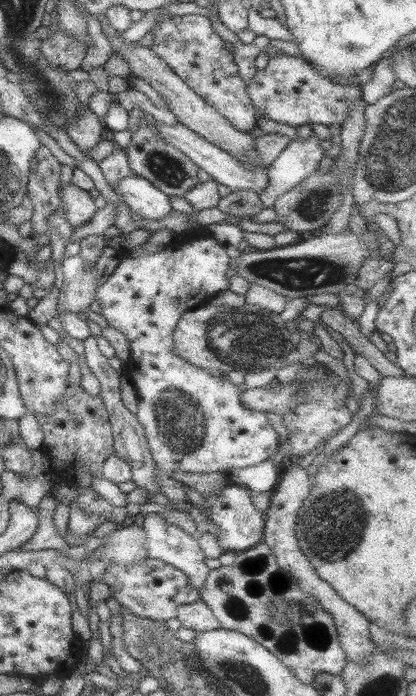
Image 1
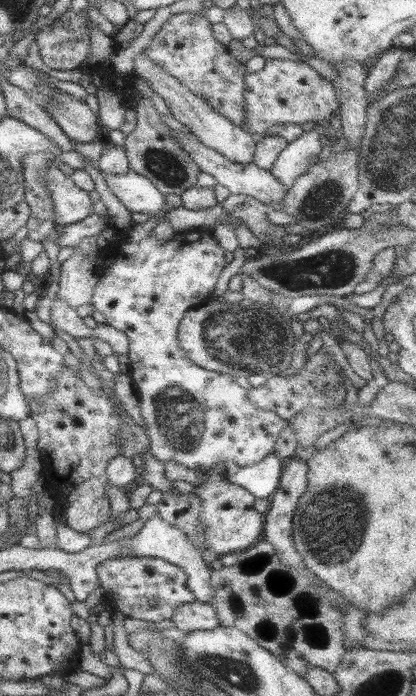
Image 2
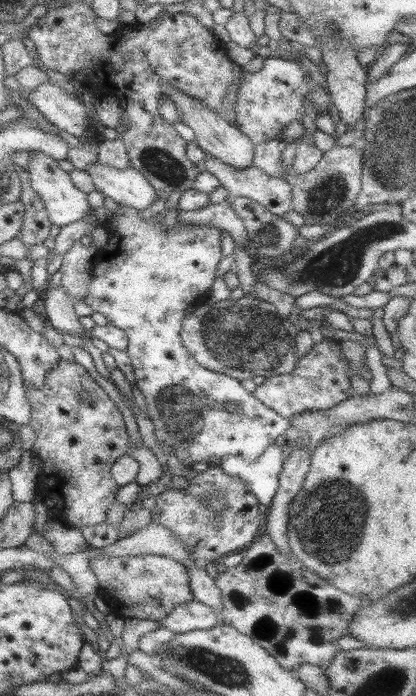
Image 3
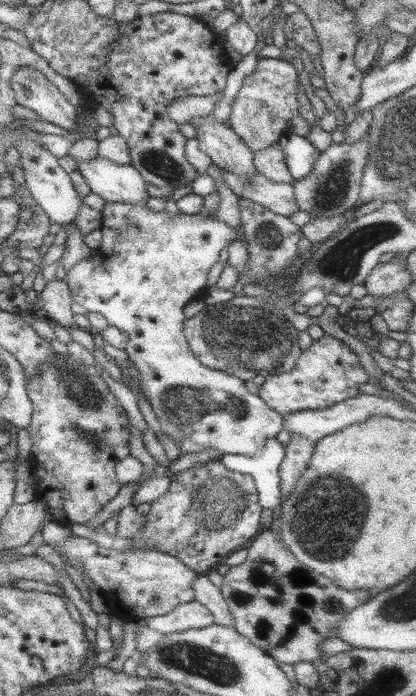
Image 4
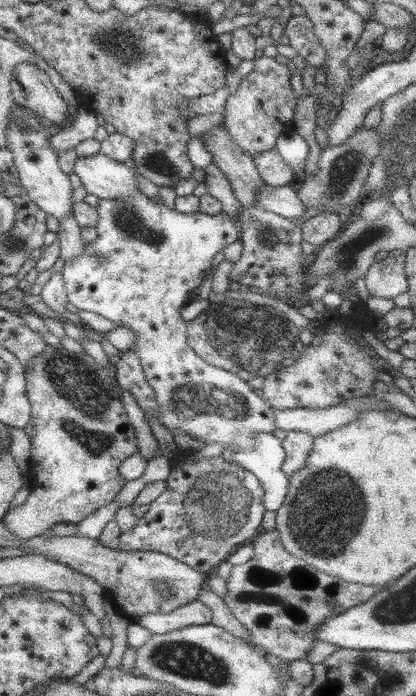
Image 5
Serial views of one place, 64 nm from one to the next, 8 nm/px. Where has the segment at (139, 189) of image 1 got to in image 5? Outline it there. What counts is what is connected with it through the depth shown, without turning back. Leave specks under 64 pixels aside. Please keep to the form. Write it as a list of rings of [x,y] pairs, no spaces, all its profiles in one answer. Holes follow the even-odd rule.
[[[105,154],[78,157],[73,170],[86,193],[99,199],[132,197],[139,190],[133,170]]]

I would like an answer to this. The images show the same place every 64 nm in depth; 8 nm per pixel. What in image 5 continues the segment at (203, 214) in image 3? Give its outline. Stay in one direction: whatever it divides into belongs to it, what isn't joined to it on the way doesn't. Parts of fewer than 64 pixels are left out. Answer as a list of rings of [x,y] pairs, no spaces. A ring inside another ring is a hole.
[[[214,161],[204,170],[206,172],[205,182],[206,186],[208,186],[208,193],[221,202],[224,214],[234,220],[238,220],[238,214],[242,206],[234,197],[233,189],[226,179],[226,175],[214,164]]]

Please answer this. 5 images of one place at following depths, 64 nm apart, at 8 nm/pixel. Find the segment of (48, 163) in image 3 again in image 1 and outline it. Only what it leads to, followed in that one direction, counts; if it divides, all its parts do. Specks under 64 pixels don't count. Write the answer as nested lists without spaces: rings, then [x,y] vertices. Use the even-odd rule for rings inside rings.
[[[72,183],[69,186],[63,187],[62,190],[60,189],[60,192],[62,191],[60,193],[60,196],[62,196],[60,199],[60,207],[64,209],[64,215],[66,215],[68,223],[73,228],[88,224],[98,210],[89,192],[81,190]]]

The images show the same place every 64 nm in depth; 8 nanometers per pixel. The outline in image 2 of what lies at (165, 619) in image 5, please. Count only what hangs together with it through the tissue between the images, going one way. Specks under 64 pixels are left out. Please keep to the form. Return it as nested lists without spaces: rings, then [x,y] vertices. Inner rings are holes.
[[[192,602],[180,605],[172,616],[175,628],[186,633],[196,630],[214,630],[219,625],[218,614],[211,604]]]

